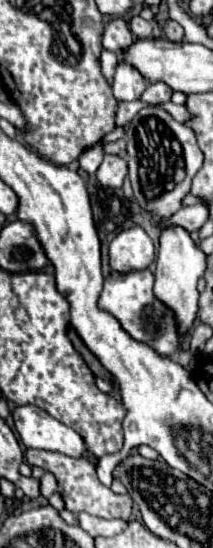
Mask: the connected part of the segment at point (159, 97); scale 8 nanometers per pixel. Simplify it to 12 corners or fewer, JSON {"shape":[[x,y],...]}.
{"shape":[[150,83],[142,101],[160,105],[170,101],[172,89],[166,83]]}

